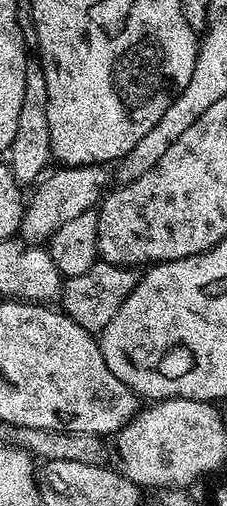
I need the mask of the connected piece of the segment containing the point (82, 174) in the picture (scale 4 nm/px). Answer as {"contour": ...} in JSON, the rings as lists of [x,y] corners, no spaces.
{"contour":[[[87,165],[86,167],[62,166],[61,171],[46,174],[32,188],[33,196],[28,196],[25,212],[21,218],[20,238],[29,245],[45,245],[55,232],[71,217],[79,217],[79,213],[94,210],[103,196],[110,190],[111,171],[105,165]]]}

